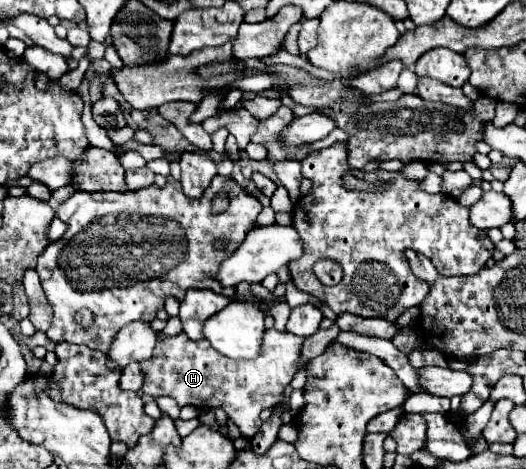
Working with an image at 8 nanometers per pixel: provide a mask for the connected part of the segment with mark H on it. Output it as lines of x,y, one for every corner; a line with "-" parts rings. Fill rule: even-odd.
267,330
263,334
263,346
257,358
233,360
219,354
217,350
211,350
211,344
207,340
193,342
183,332
169,338
159,332
153,356
139,364
145,376
143,392
153,398
169,396
177,400
179,408
223,408
229,420
241,430
241,434
245,438
251,438
261,428
261,410
283,402
283,390
289,386
297,372
297,358
301,354
303,340
305,338
299,338
291,332
-
207,404
211,404
211,408

